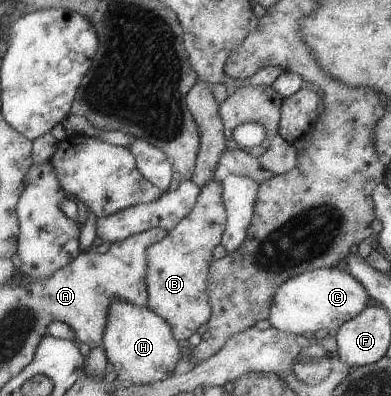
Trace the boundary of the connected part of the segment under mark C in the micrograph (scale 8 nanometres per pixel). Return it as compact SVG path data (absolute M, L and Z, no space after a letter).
M334 266L303 272L283 283L270 301L268 323L277 331L302 335L322 329L337 331L346 321L362 312L369 295L365 287L347 271Z

